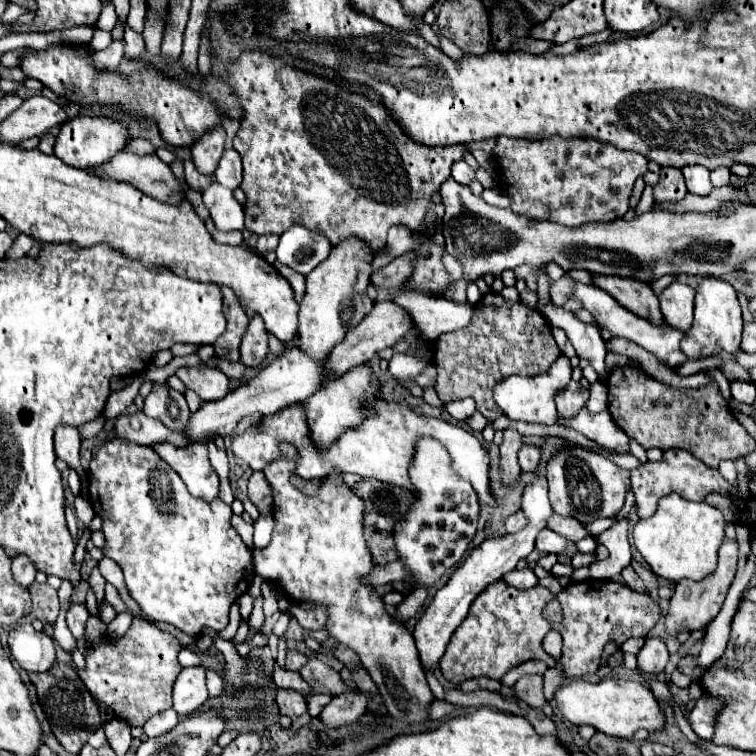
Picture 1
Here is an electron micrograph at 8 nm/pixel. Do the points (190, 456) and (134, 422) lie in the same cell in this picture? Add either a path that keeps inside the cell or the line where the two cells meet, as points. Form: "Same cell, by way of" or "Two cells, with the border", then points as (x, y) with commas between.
Two cells, with the border (152, 446), (154, 443), (161, 442), (172, 443), (172, 445), (176, 445), (176, 447), (185, 447), (188, 445)

